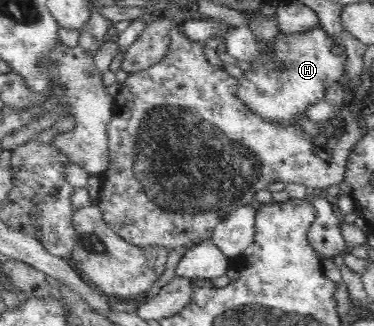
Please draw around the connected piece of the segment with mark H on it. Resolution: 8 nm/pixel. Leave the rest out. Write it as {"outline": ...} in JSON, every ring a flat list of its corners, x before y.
{"outline":[[319,25,295,36,278,33,273,45,273,56,267,54,262,45,259,58,252,63,256,71,246,73,246,77,239,81,237,94,254,113,280,123,297,123,298,113,304,113,306,105,322,99,326,87,341,81,345,71,345,65,342,64,347,61,346,54,340,54,338,46]]}

